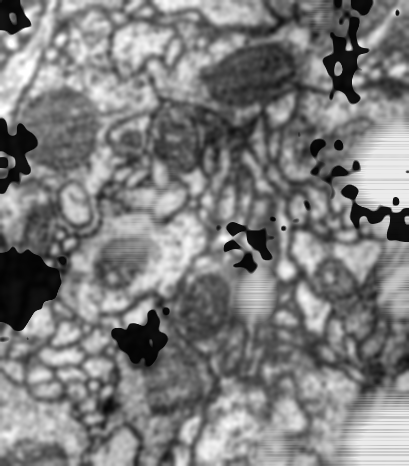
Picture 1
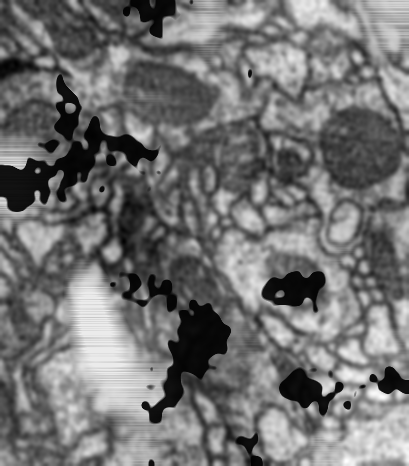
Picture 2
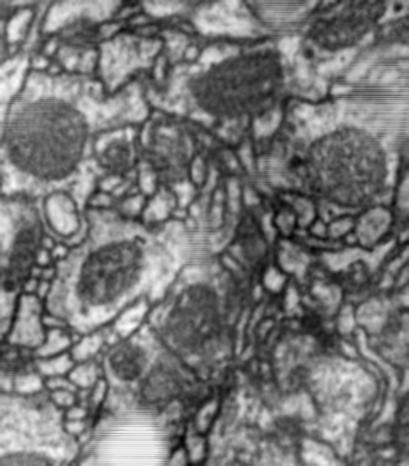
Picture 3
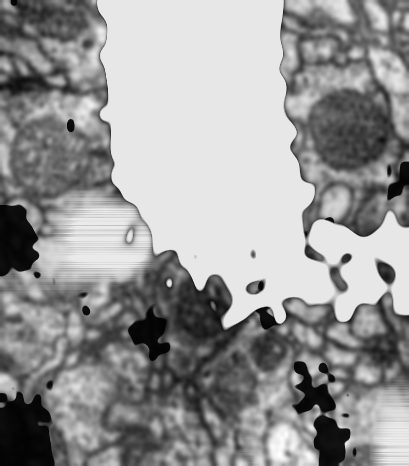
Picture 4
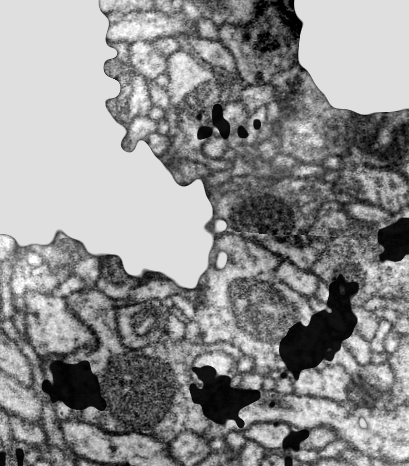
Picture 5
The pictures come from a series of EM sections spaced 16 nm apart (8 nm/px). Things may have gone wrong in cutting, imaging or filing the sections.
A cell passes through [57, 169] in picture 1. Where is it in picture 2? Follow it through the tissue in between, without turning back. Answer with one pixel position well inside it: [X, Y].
[357, 153]

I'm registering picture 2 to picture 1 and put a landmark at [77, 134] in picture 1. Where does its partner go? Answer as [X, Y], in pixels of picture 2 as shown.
[341, 152]

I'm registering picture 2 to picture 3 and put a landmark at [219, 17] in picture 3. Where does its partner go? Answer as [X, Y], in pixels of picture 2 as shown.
[187, 26]

